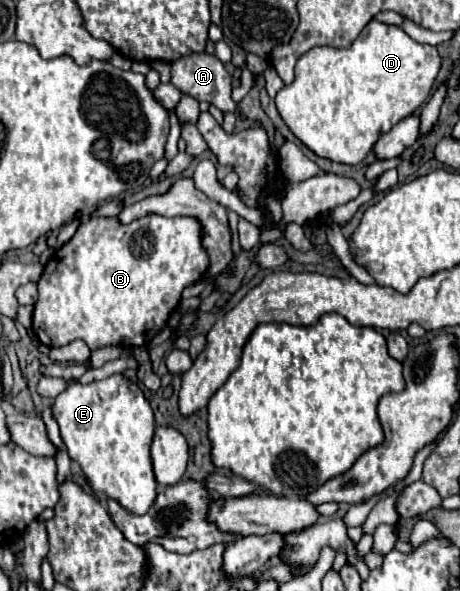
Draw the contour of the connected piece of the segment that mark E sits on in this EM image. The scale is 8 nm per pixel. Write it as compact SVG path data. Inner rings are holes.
M123 374L91 384L77 382L53 400L51 410L71 460L81 466L91 488L105 492L107 498L117 500L129 512L147 512L157 496L149 454L155 418L141 388Z

